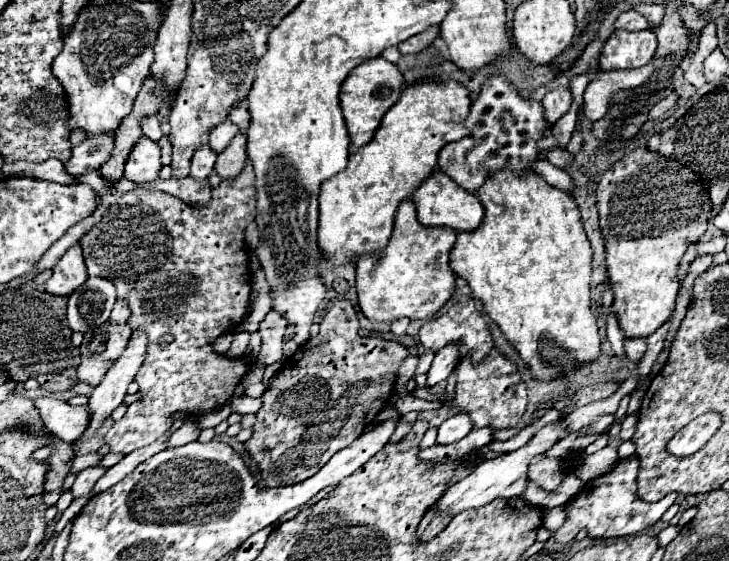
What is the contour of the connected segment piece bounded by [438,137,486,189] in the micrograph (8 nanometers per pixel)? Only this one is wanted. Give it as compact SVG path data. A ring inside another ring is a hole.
M464 137L456 143L448 143L438 155L438 167L464 189L478 189L486 181L484 167L480 167L476 173L470 173L470 167L466 165L466 153L472 147L474 147L474 139Z

